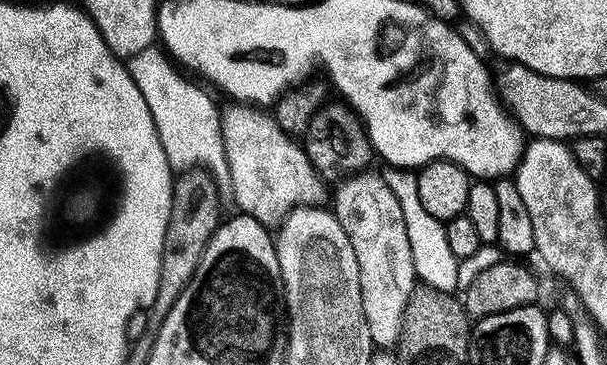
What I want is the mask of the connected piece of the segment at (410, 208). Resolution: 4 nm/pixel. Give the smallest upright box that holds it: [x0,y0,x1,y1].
[381,166,459,294]

